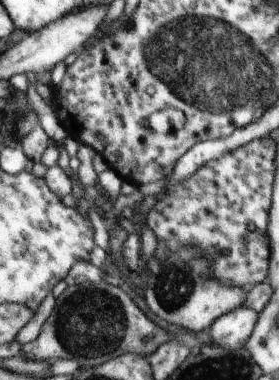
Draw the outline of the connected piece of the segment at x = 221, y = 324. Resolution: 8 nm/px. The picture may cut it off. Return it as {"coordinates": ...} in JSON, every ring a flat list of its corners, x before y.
{"coordinates":[[242,305,214,320,206,332,212,345,238,350,252,336,258,316,252,308]]}

